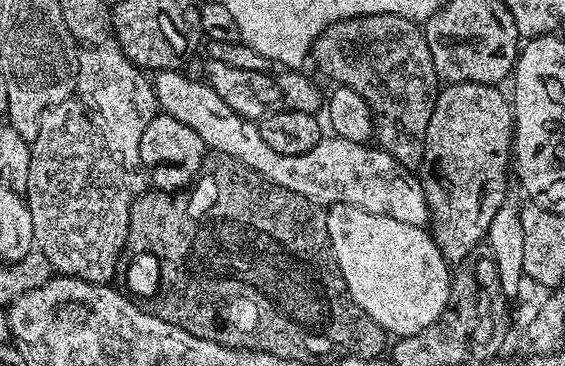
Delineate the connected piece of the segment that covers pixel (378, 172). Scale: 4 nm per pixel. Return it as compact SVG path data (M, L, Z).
M162 68L152 77L157 107L164 115L179 118L179 122L191 126L191 130L195 130L195 134L203 138L206 149L231 154L231 158L243 162L248 168L255 170L255 174L267 178L267 182L275 182L275 186L283 186L283 190L291 190L322 206L350 204L362 208L365 212L383 214L399 222L407 222L407 226L425 228L430 223L429 207L420 175L414 174L408 168L402 168L397 160L391 158L391 154L387 154L382 148L359 142L347 142L347 138L329 134L303 154L279 154L279 150L271 150L271 146L267 146L258 121L235 114L235 110L231 110L231 106L227 106L227 102L223 102L223 98L219 98L219 94L215 94L215 90L209 87L208 83L199 78L191 80L183 73L184 71L175 68Z

